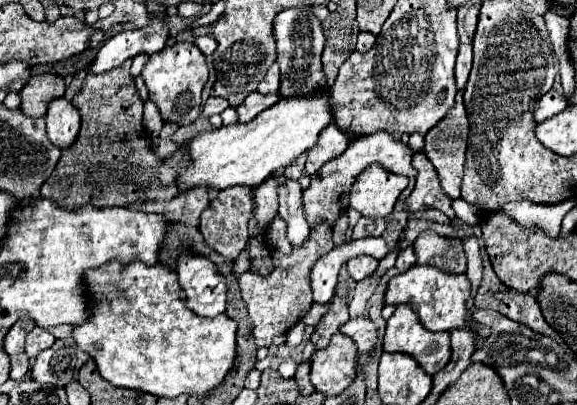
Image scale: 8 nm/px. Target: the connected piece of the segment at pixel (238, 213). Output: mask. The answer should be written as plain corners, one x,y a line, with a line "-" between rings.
233,186
229,190
219,190
217,196
211,200
211,204
201,214
199,230
205,238
205,242
219,252
225,260
235,262
239,252
245,248
249,236
247,236
247,220
251,214
251,188
245,186

